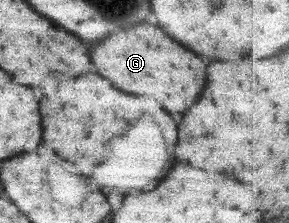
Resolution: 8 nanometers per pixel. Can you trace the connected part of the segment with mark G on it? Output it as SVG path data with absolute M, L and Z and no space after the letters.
M147 23L111 33L91 49L91 63L115 89L153 97L167 113L183 113L189 109L205 85L205 65L201 59L171 41L159 27Z

